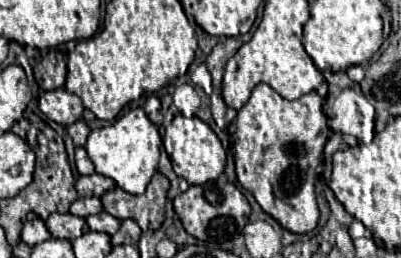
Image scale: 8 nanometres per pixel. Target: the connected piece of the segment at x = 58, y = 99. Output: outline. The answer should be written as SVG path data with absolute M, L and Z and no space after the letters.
M60 87L60 89L46 91L40 95L40 111L48 119L68 127L82 117L84 105L76 95L68 93L64 87Z

